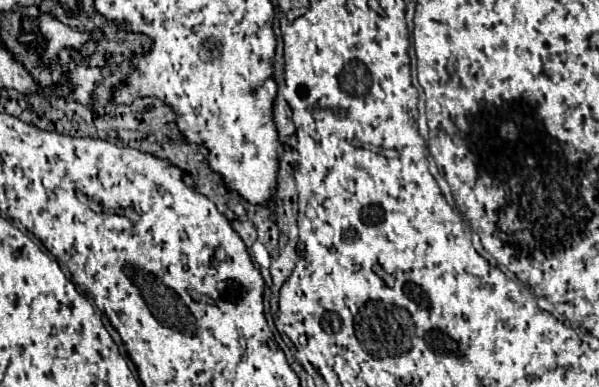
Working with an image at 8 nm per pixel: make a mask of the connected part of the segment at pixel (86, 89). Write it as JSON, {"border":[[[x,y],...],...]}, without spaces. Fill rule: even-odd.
{"border":[[[76,65],[74,73],[72,73],[72,83],[76,85],[76,91],[70,95],[70,99],[78,99],[82,103],[88,103],[94,95],[94,85],[96,81],[102,77],[100,69],[90,69],[90,67],[82,67]]]}

